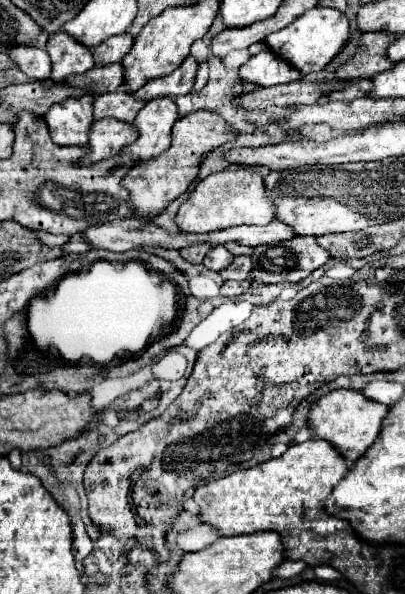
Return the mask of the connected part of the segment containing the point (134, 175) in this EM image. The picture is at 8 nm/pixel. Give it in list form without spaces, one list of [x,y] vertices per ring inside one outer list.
[[[196,111],[188,117],[180,117],[176,123],[174,123],[174,129],[172,129],[172,145],[170,149],[166,149],[160,157],[144,163],[144,165],[134,165],[128,175],[122,179],[122,187],[128,189],[130,197],[128,197],[128,207],[132,209],[132,217],[134,219],[140,219],[140,221],[154,221],[176,197],[180,197],[182,193],[188,191],[190,183],[196,179],[198,175],[198,165],[200,165],[200,159],[206,151],[218,147],[218,145],[224,145],[228,141],[232,141],[236,135],[236,131],[232,131],[230,127],[226,127],[224,119],[216,113],[210,113],[210,111]]]

